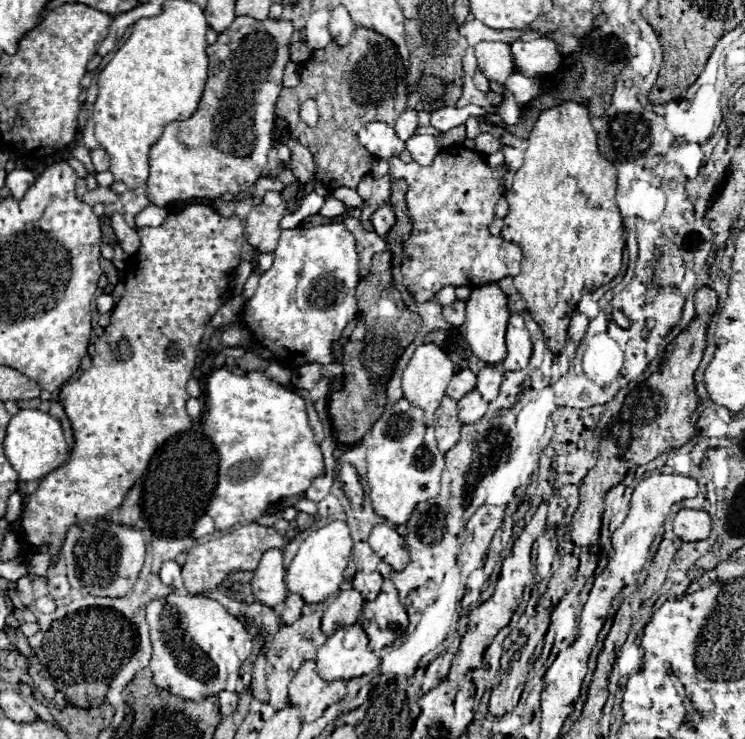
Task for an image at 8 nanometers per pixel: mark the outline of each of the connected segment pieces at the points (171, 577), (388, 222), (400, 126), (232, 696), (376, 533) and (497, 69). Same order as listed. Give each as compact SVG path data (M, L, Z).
M166 561L160 569L160 579L164 585L180 589L182 587L182 577L180 577L180 565L176 565L176 561Z
M386 202L376 209L376 211L372 213L370 221L372 221L372 225L374 225L374 231L376 231L380 237L385 238L387 233L389 233L389 228L393 228L395 225L395 213L391 203Z
M406 109L400 117L398 117L398 121L396 121L396 133L398 133L398 137L402 139L402 141L408 141L414 133L416 133L416 127L418 127L418 117L416 117L416 111L412 111L412 109Z
M222 691L220 695L220 713L226 717L226 715L232 715L238 707L238 693L230 693L230 691Z
M380 523L370 533L370 547L378 557L382 557L386 563L390 563L396 571L402 571L408 565L408 547L404 539L396 533L394 527Z
M478 43L476 45L478 67L490 81L498 81L500 85L512 75L512 59L508 43Z

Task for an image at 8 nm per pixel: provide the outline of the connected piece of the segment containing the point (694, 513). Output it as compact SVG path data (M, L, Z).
M680 509L674 517L674 533L688 543L708 539L710 515L700 509Z

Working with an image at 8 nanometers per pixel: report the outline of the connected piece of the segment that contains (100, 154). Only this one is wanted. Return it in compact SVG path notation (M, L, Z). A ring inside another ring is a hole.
M94 149L92 151L92 163L94 163L94 169L100 173L100 171L108 171L110 167L110 159L108 159L108 153L104 149Z

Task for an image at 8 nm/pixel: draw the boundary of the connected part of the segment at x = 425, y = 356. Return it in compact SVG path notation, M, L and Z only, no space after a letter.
M422 343L420 347L416 347L412 359L408 361L404 373L402 373L402 391L404 397L408 401L412 401L414 405L420 405L426 413L428 421L434 421L434 411L438 409L442 397L446 395L446 387L450 383L454 375L454 365L450 361L450 357L434 343Z

